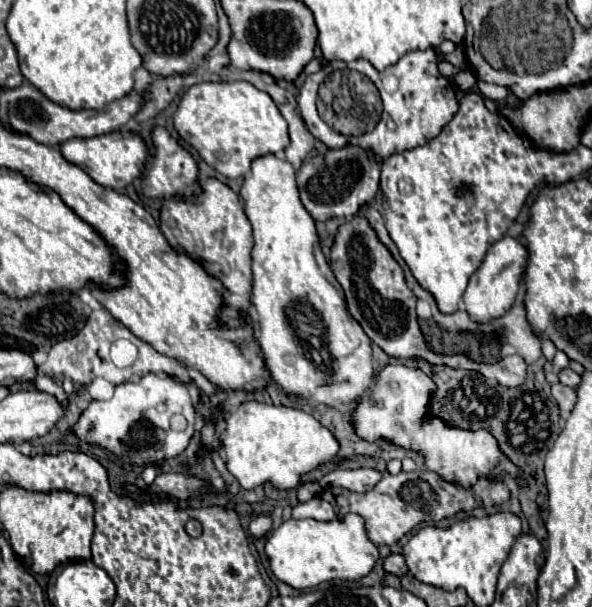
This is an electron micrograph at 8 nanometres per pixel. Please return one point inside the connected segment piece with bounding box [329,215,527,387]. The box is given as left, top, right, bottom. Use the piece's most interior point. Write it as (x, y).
(377, 296)

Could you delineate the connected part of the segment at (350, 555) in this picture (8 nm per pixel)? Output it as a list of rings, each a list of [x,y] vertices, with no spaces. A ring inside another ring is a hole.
[[[347,513],[345,519],[317,521],[317,519],[289,519],[277,527],[265,543],[265,553],[271,563],[271,571],[283,583],[295,589],[309,589],[331,579],[359,581],[369,575],[379,559],[377,547],[371,543],[365,531],[365,521],[357,513]]]

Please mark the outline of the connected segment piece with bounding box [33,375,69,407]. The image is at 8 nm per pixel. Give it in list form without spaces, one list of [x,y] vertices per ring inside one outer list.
[[[37,375],[37,379],[33,381],[33,385],[39,389],[39,391],[45,391],[49,395],[55,395],[57,401],[61,401],[61,405],[69,405],[69,395],[63,391],[63,387],[59,387],[51,377],[47,375]]]

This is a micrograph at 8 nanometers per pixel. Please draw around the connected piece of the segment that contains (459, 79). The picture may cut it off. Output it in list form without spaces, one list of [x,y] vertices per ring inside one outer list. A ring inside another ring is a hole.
[[[463,69],[463,71],[455,77],[455,85],[457,85],[461,91],[469,91],[475,83],[477,83],[477,75],[475,75],[471,69]]]

